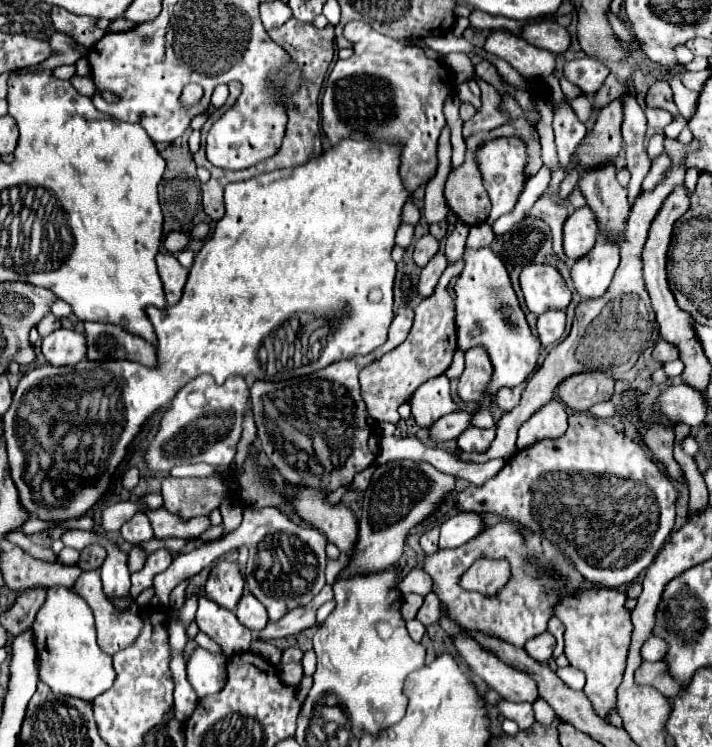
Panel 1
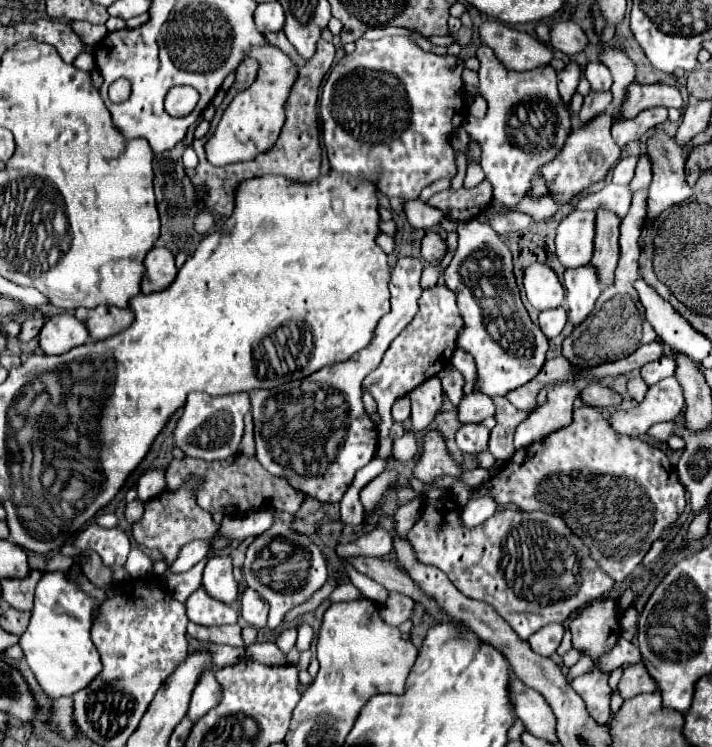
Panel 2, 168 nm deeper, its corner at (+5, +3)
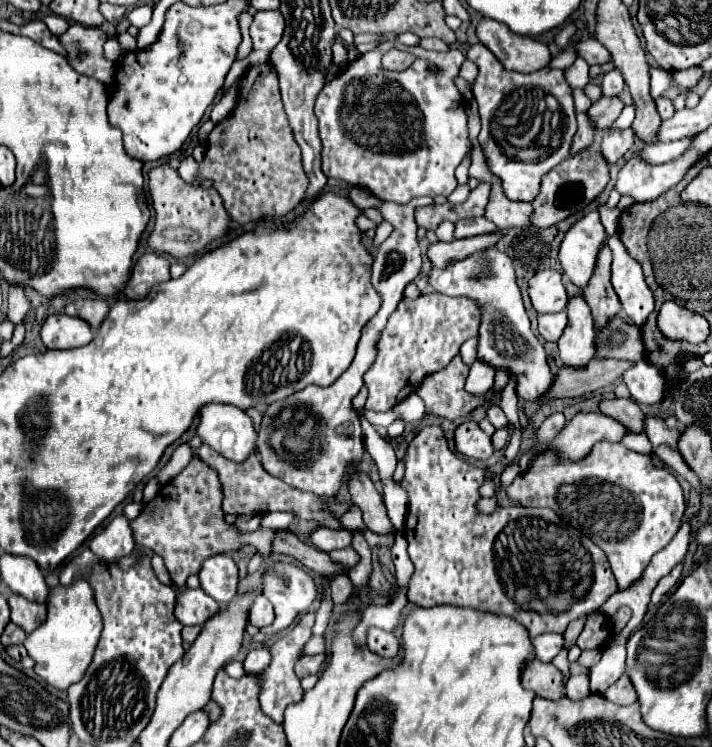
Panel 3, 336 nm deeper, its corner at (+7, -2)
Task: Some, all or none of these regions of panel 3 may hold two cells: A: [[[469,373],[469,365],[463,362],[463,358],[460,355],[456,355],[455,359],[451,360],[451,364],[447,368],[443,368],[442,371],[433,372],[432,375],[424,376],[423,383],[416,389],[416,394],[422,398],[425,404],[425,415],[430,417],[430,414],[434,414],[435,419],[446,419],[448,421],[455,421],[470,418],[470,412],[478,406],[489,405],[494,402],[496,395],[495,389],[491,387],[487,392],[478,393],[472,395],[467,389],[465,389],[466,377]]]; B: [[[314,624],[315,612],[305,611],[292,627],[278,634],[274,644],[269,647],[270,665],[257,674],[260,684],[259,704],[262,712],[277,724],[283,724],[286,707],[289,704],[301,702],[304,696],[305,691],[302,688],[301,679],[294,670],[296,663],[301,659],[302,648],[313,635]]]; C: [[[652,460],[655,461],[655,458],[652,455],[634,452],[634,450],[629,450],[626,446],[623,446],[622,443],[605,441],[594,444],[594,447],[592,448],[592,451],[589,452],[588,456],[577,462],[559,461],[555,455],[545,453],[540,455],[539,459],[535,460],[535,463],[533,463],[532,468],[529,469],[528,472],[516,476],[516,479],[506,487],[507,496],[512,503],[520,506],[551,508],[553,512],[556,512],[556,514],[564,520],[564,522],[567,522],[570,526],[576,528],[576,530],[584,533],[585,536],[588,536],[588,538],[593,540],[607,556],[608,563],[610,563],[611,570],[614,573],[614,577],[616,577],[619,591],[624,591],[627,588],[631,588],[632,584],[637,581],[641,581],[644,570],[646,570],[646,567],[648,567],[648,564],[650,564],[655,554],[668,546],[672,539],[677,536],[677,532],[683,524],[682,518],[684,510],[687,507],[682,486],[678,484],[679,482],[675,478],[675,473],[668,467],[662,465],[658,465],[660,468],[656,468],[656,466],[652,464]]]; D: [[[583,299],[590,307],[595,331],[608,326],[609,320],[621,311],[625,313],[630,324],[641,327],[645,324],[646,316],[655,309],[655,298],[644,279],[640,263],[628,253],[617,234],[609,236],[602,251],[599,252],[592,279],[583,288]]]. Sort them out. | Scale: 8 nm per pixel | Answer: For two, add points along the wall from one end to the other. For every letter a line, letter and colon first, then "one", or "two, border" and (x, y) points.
A: one
B: one
C: one
D: two, border (604, 245), (611, 252), (610, 282), (622, 310)

